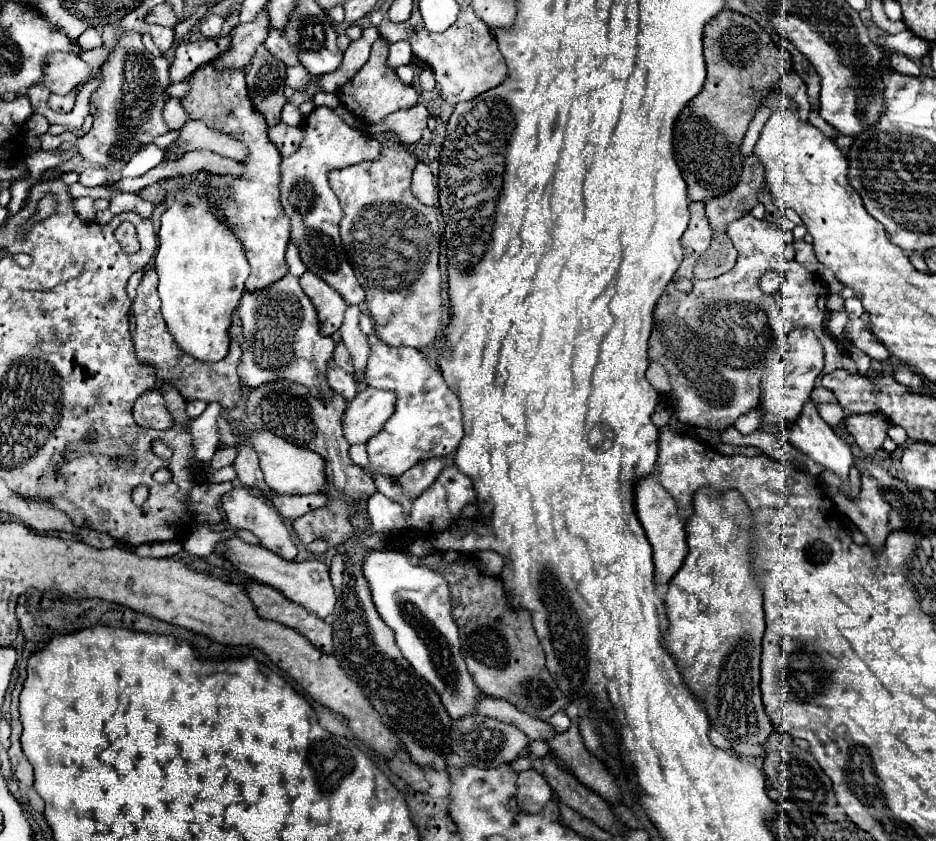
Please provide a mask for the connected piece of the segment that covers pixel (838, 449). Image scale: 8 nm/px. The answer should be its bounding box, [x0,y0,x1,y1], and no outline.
[786,402,854,480]

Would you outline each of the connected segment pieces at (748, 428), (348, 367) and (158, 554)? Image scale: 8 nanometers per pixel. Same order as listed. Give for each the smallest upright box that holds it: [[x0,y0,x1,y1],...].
[[734,408,760,432],[334,342,354,372],[136,541,183,558]]

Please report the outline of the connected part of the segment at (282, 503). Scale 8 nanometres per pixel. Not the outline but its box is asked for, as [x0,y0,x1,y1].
[266,494,328,520]

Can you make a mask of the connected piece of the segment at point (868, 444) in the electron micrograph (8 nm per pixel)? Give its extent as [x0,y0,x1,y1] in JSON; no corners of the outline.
[846,412,888,458]

